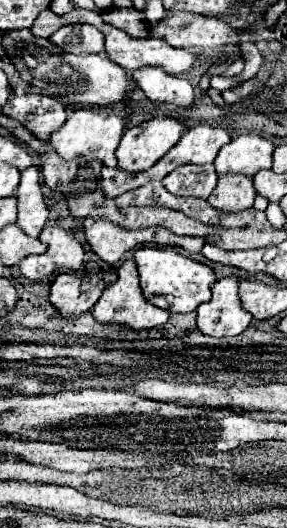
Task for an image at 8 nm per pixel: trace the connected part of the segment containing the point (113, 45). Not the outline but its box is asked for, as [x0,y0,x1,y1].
[99,23,197,75]

